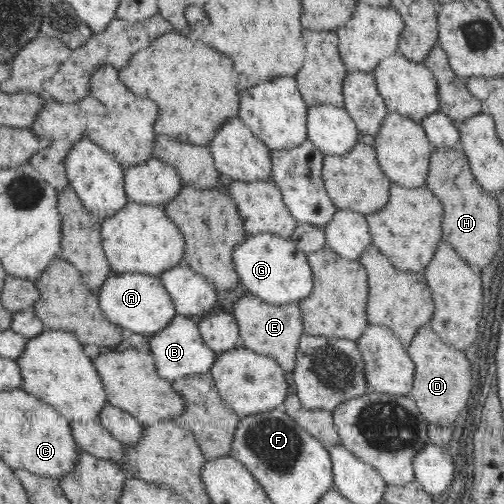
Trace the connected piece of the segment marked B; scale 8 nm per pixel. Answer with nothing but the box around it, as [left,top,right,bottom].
[146,314,216,383]

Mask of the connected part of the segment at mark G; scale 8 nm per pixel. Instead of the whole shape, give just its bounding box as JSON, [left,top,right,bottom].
[231,231,314,306]

